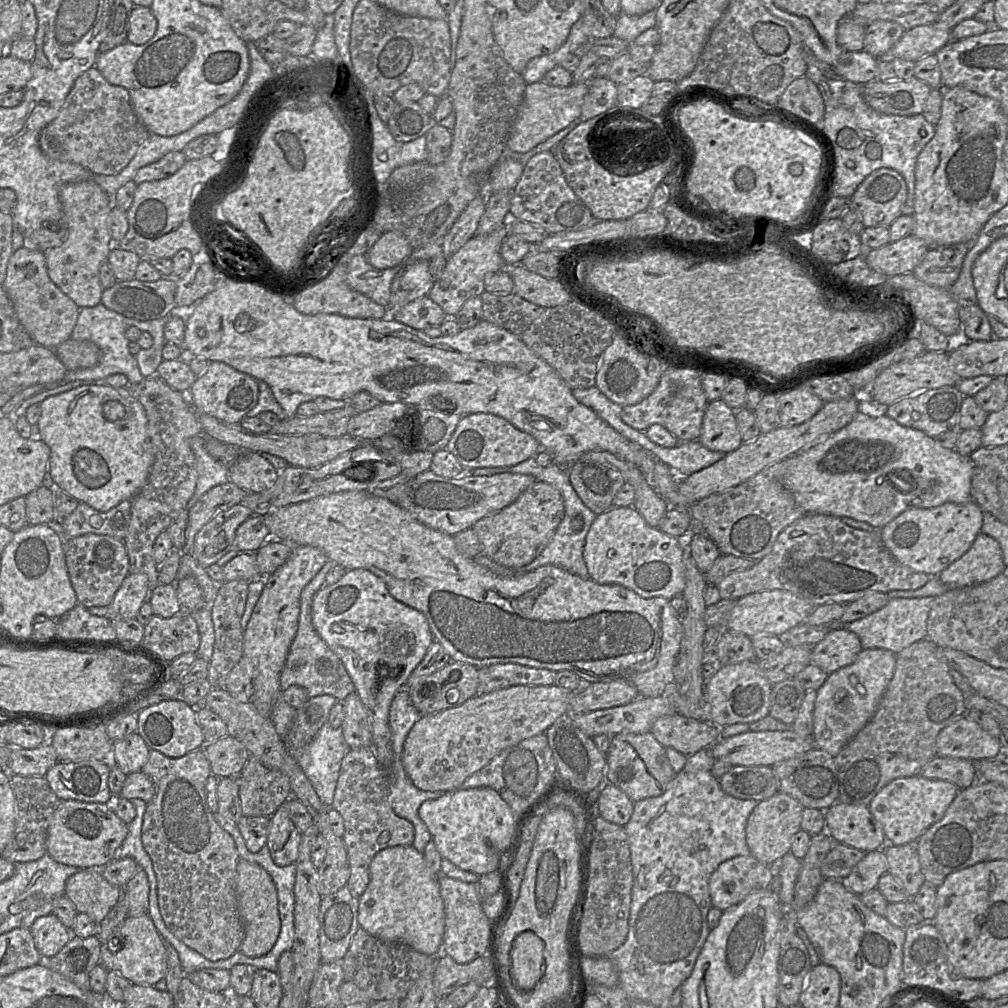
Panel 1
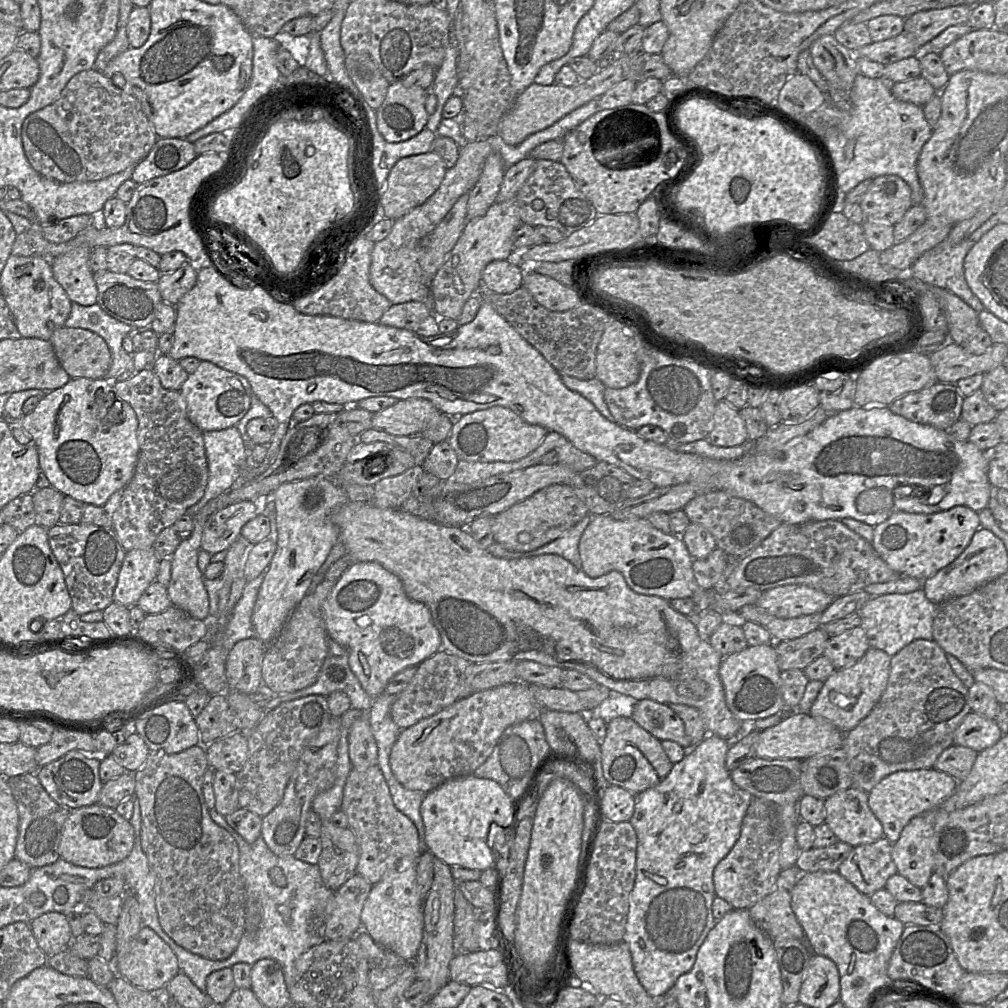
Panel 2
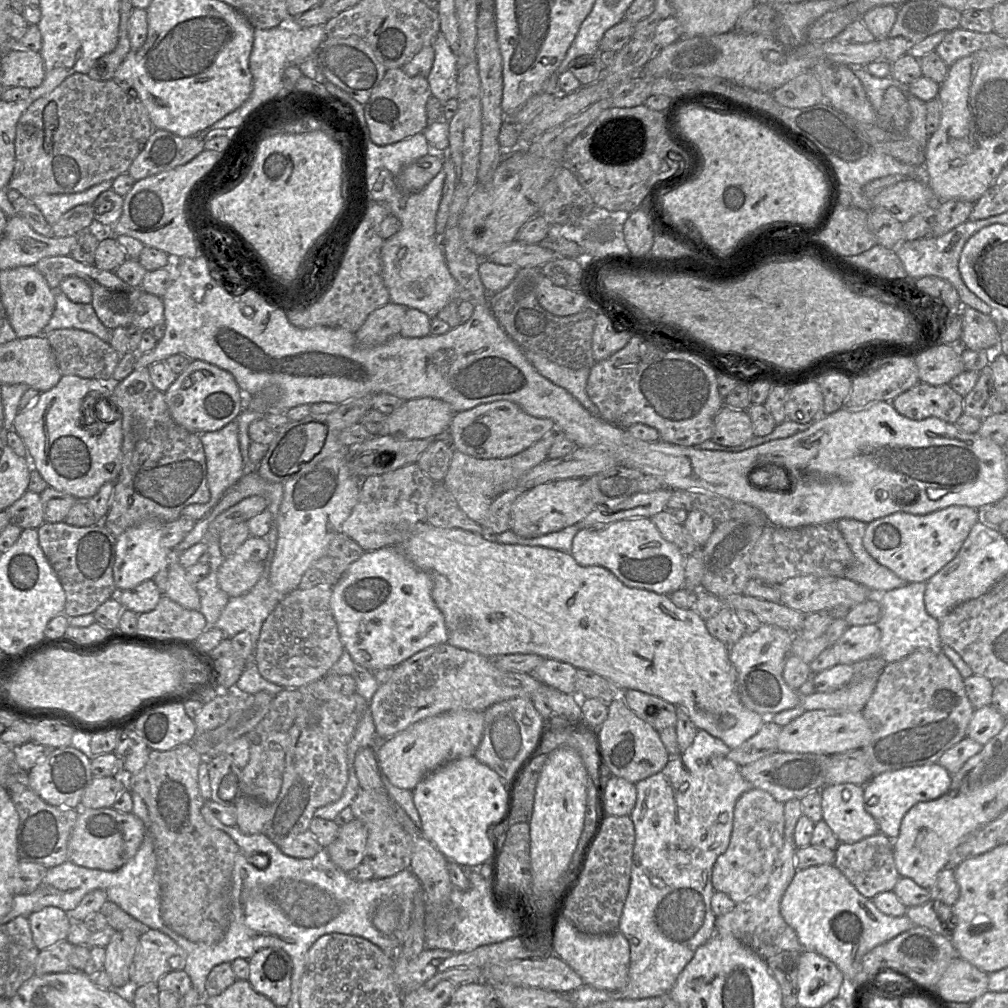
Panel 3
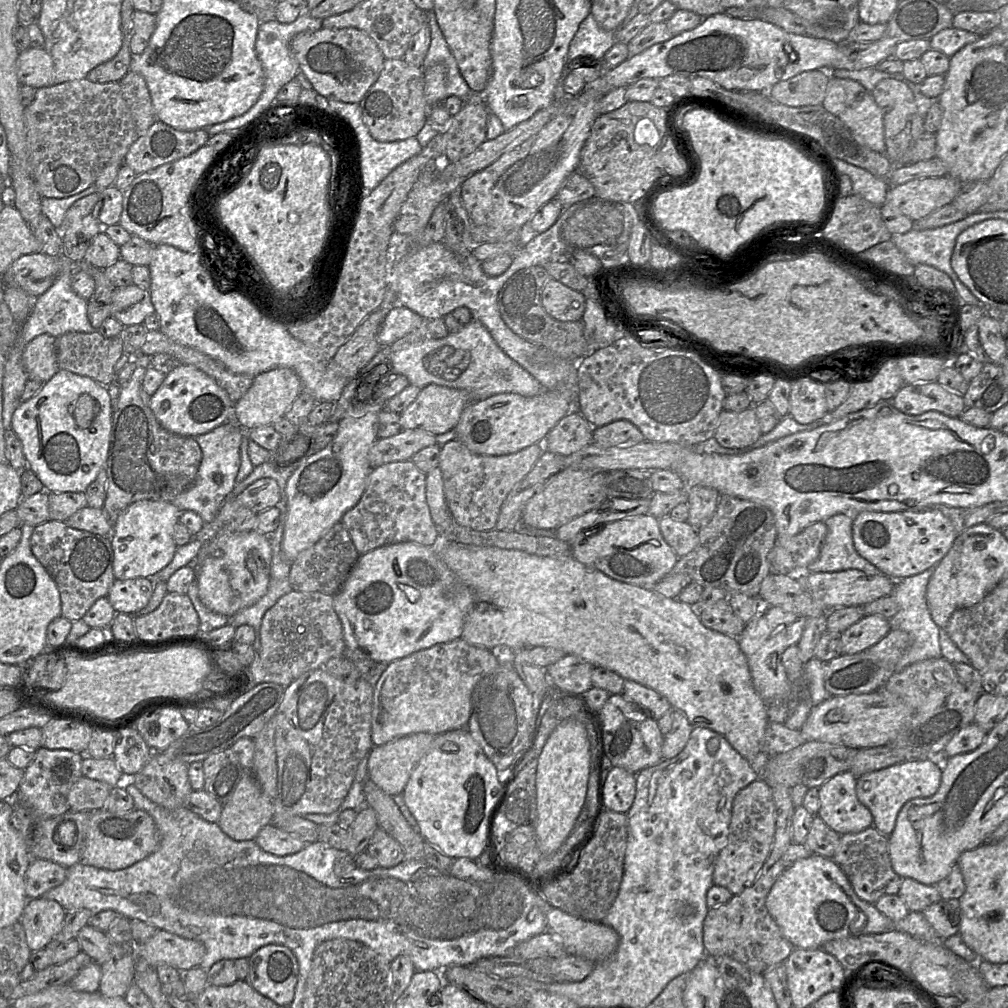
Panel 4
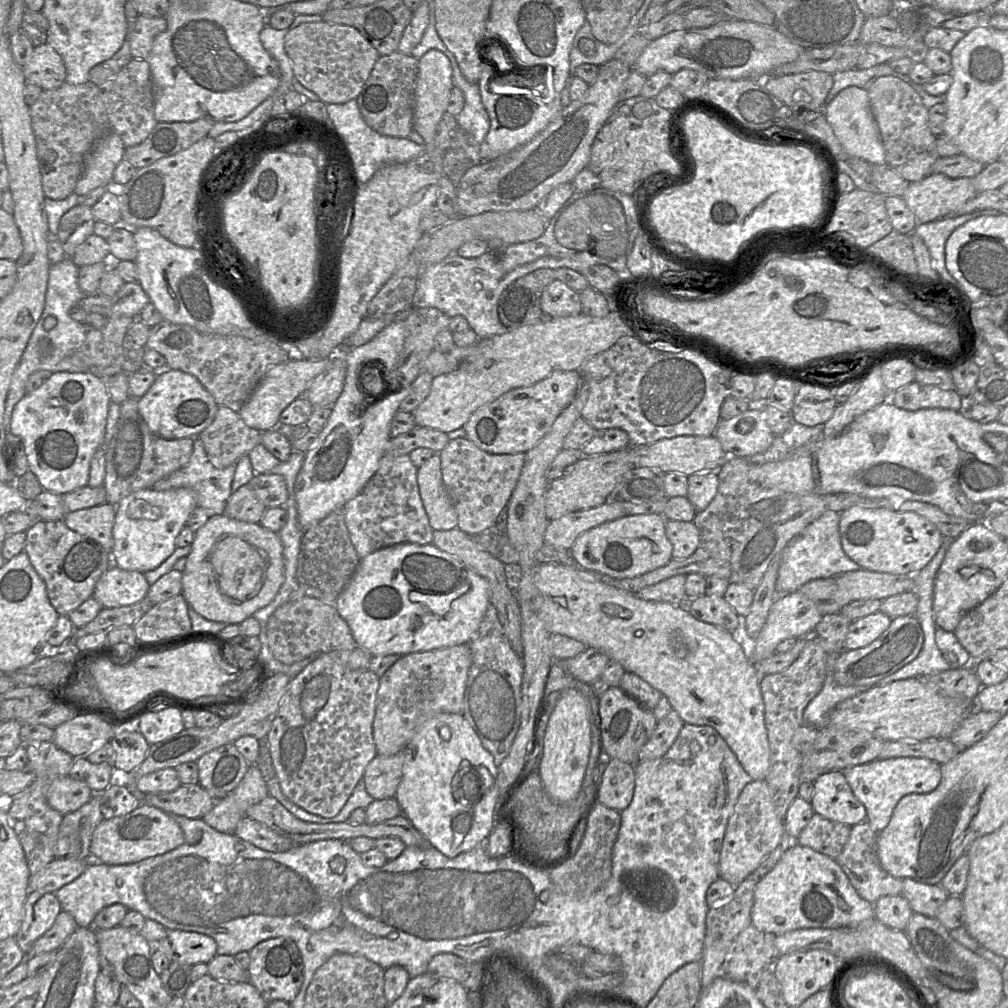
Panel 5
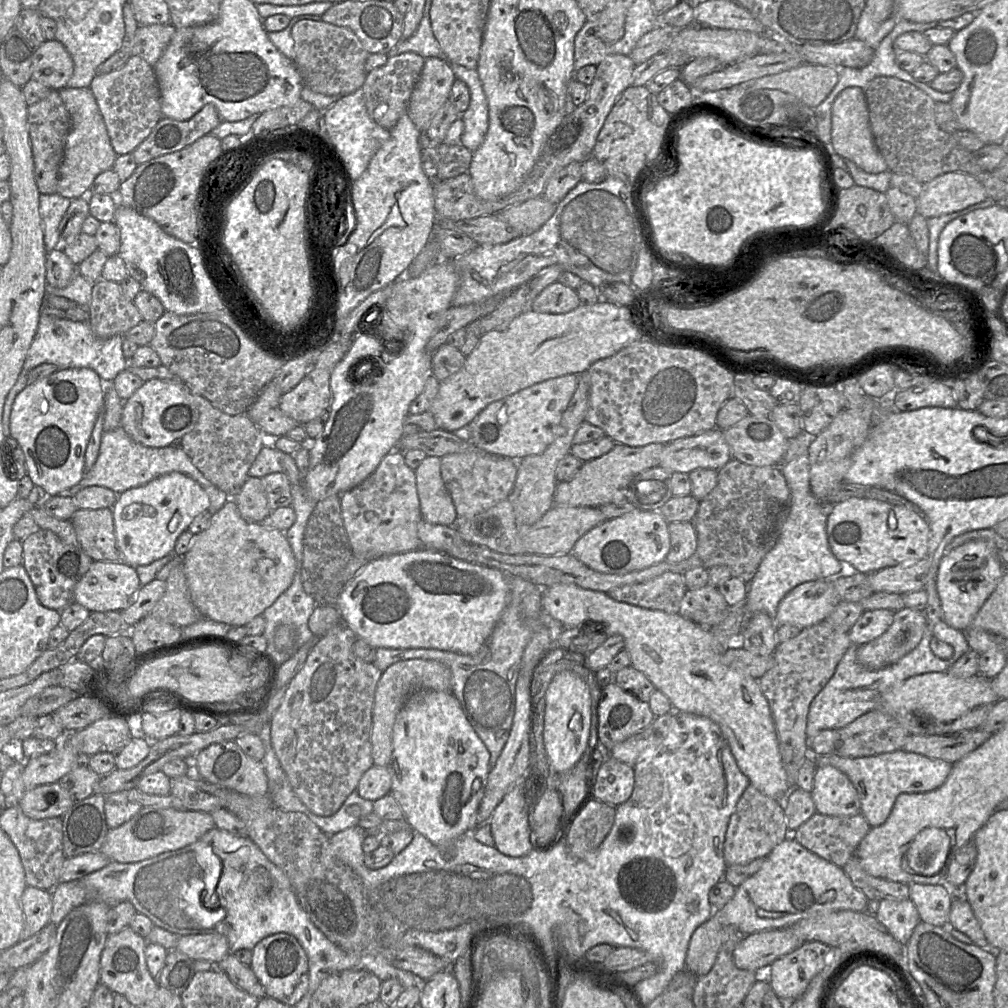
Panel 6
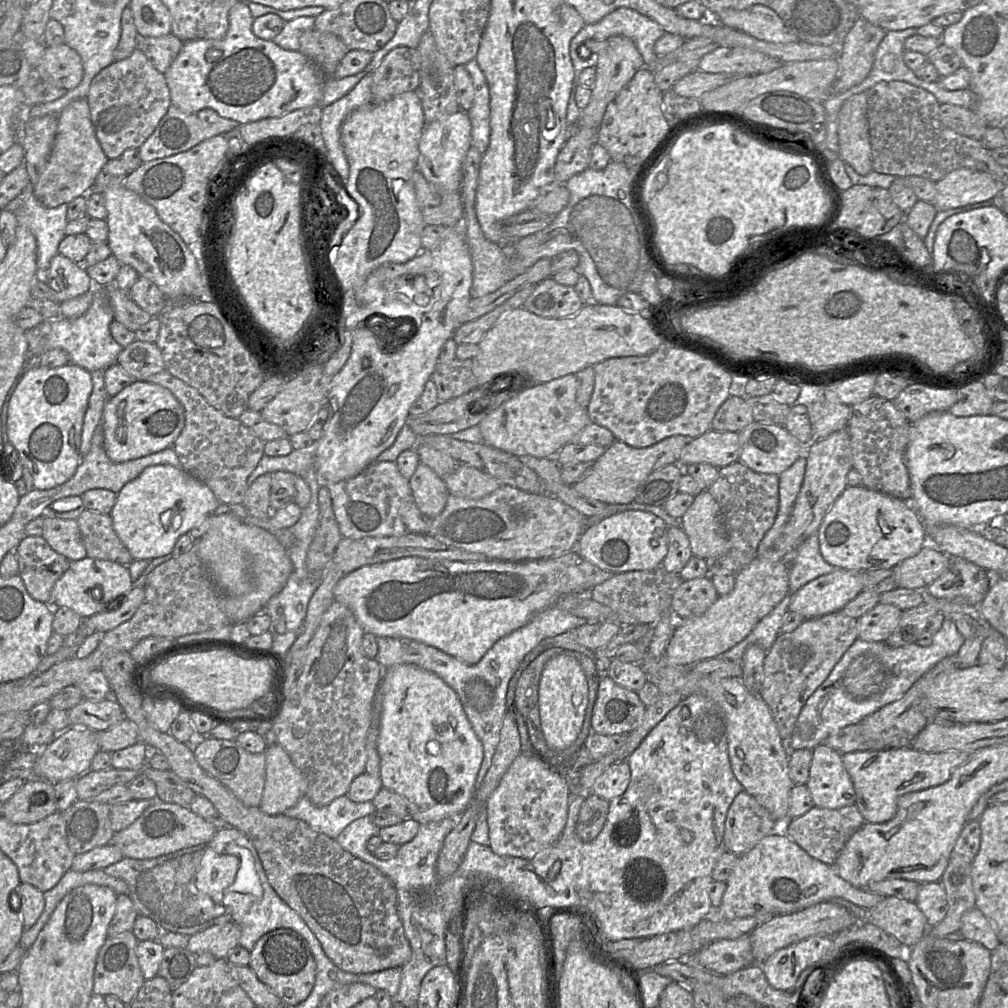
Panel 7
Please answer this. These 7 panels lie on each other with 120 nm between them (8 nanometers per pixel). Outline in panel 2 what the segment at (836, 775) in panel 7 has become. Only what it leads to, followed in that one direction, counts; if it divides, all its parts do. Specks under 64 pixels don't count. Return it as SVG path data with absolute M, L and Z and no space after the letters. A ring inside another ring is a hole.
M849 787L823 801L824 823L839 842L856 847L884 836L881 823L868 806L868 793Z

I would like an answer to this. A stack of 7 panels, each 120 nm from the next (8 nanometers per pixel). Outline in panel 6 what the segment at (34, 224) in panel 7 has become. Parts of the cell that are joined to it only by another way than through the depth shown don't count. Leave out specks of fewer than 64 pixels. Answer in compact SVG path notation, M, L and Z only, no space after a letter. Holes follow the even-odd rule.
M40 194L39 212L43 222L43 239L47 253L61 245L59 224L71 199L60 194Z

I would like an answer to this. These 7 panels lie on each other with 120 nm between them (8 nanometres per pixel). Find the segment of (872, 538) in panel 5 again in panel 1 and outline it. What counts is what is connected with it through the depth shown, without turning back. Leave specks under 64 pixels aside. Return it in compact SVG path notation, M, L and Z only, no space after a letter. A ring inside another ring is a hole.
M974 501L964 504L947 502L934 508L908 509L878 531L896 560L916 572L935 576L970 549L981 533L982 524L983 511Z

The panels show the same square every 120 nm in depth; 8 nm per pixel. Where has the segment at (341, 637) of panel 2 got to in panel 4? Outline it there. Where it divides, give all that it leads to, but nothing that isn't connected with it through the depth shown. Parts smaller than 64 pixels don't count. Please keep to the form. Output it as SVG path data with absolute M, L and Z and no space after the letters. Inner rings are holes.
M401 542L385 545L362 554L355 563L342 588L334 595L334 609L343 626L346 647L363 651L372 661L391 663L415 652L430 648L436 644L459 639L463 633L465 620L474 604L471 589L462 583L441 559L436 547L424 546L415 542Z

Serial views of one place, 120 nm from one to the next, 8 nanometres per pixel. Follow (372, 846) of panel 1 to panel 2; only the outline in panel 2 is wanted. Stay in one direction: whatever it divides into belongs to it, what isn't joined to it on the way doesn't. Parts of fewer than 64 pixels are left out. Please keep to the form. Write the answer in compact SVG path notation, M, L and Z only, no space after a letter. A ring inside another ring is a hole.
M373 765L368 767L365 770L358 770L352 768L350 771L348 778L346 780L344 790L343 790L343 799L340 809L346 814L348 819L348 828L353 832L357 843L360 847L360 858L357 864L356 873L364 877L369 883L372 885L379 882L382 877L385 875L385 873L388 870L396 870L396 871L402 871L406 869L409 865L415 865L417 862L418 857L420 856L420 842L419 842L419 835L417 828L413 824L413 822L403 813L401 813L394 805L391 794L389 791L389 787L387 785L387 782L383 776L383 773L378 765Z

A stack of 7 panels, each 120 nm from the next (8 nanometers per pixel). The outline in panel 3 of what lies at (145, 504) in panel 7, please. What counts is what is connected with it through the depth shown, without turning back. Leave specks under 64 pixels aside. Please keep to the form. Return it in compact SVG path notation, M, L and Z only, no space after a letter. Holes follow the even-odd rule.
M148 519L116 537L113 577L118 591L133 589L146 580L153 580L160 569L168 566L169 550L161 545L163 525L164 523L158 519Z

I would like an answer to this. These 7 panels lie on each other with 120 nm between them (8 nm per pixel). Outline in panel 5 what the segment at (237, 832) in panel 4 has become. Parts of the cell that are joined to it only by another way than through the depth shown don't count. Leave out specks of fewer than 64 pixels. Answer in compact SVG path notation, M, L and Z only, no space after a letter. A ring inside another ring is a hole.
M251 765L238 787L225 798L216 800L213 809L202 820L221 833L234 834L247 810L268 795L261 771L256 765Z

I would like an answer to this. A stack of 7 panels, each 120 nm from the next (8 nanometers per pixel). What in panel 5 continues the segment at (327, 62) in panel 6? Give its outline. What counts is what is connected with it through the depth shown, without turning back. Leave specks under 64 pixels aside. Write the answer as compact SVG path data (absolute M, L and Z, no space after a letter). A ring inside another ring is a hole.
M304 22L285 37L285 52L291 59L294 78L318 95L325 104L342 104L356 99L380 57L377 50L352 26Z

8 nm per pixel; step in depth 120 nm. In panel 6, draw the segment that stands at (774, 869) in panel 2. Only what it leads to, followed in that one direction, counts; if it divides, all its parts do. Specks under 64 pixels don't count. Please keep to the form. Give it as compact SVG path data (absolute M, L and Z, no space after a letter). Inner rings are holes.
M748 785L730 816L726 830L724 841L726 867L727 865L744 865L759 857L766 857L776 845L790 835L783 801L771 798L753 785Z

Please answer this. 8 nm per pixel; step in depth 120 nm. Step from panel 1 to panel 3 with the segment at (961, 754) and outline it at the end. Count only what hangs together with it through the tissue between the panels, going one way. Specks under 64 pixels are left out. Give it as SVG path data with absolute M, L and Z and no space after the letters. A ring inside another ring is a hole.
M993 705L975 709L967 728L967 737L985 745L1003 729L1006 719Z

